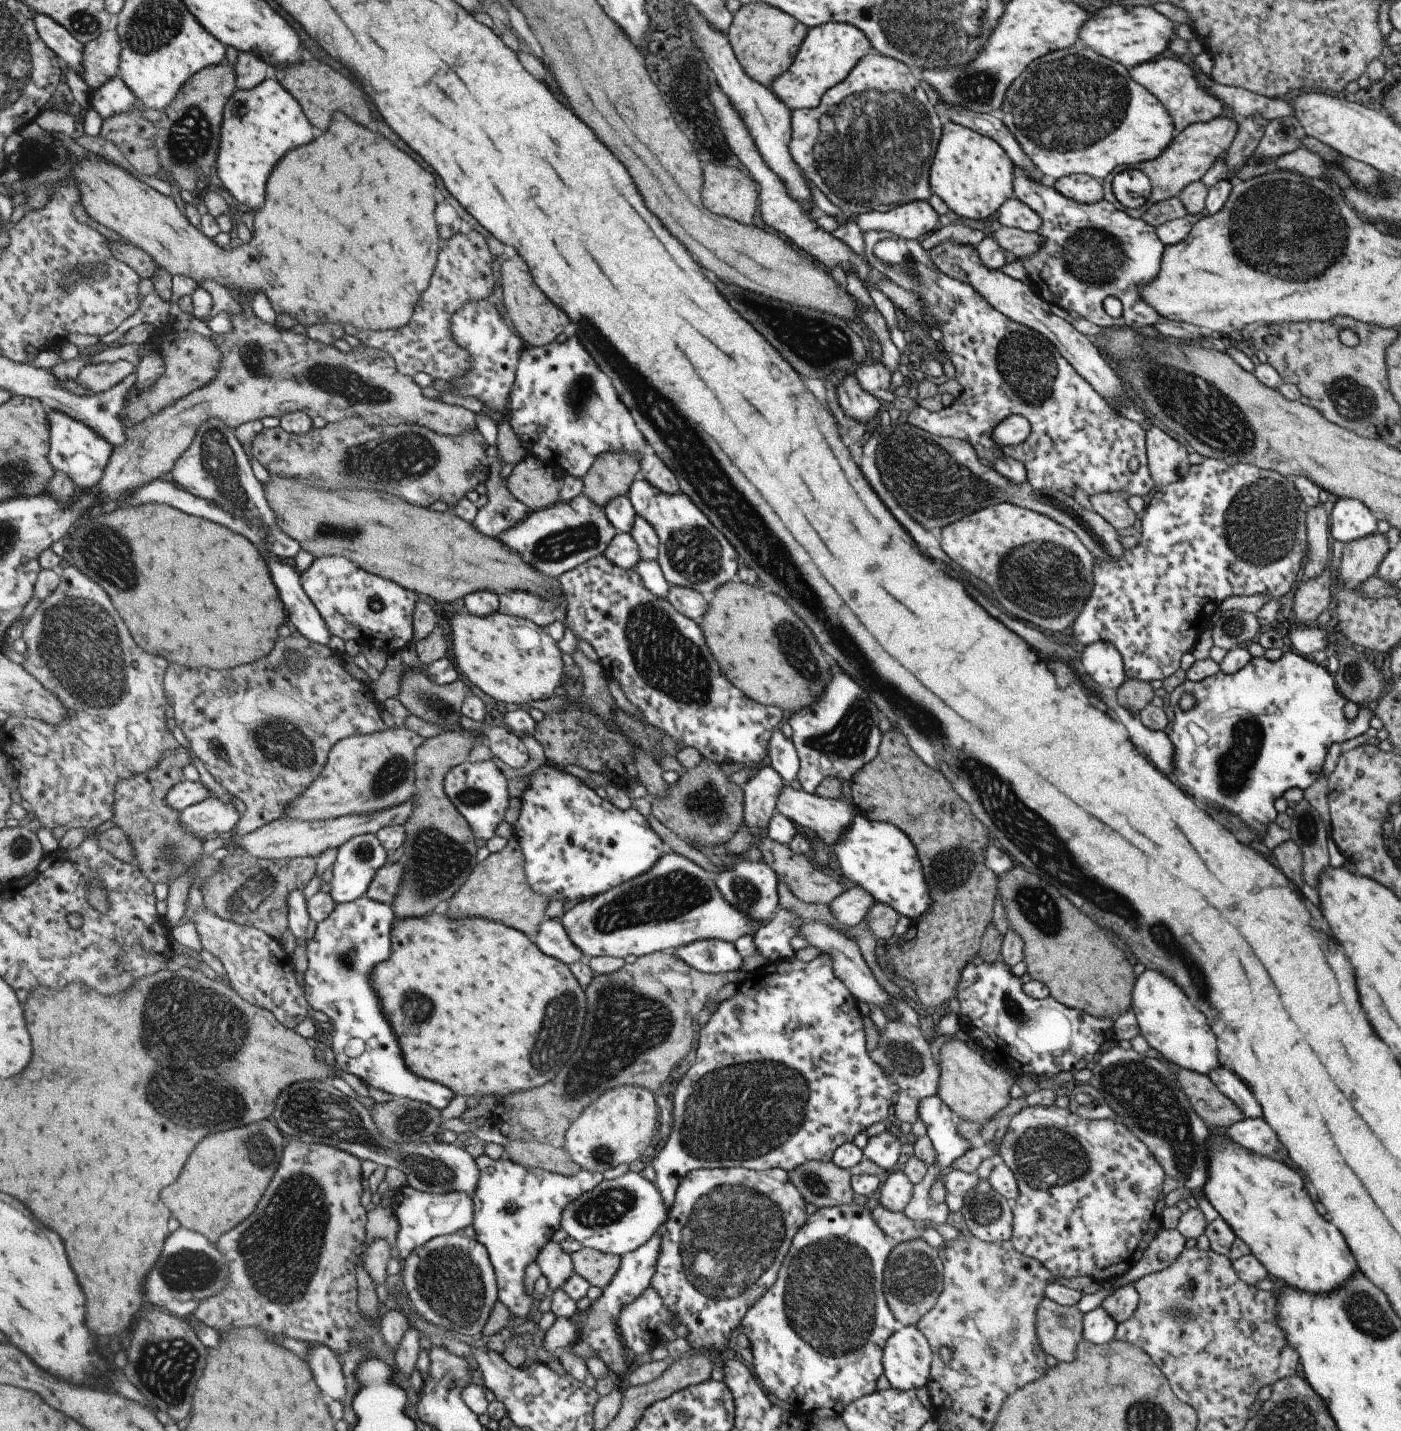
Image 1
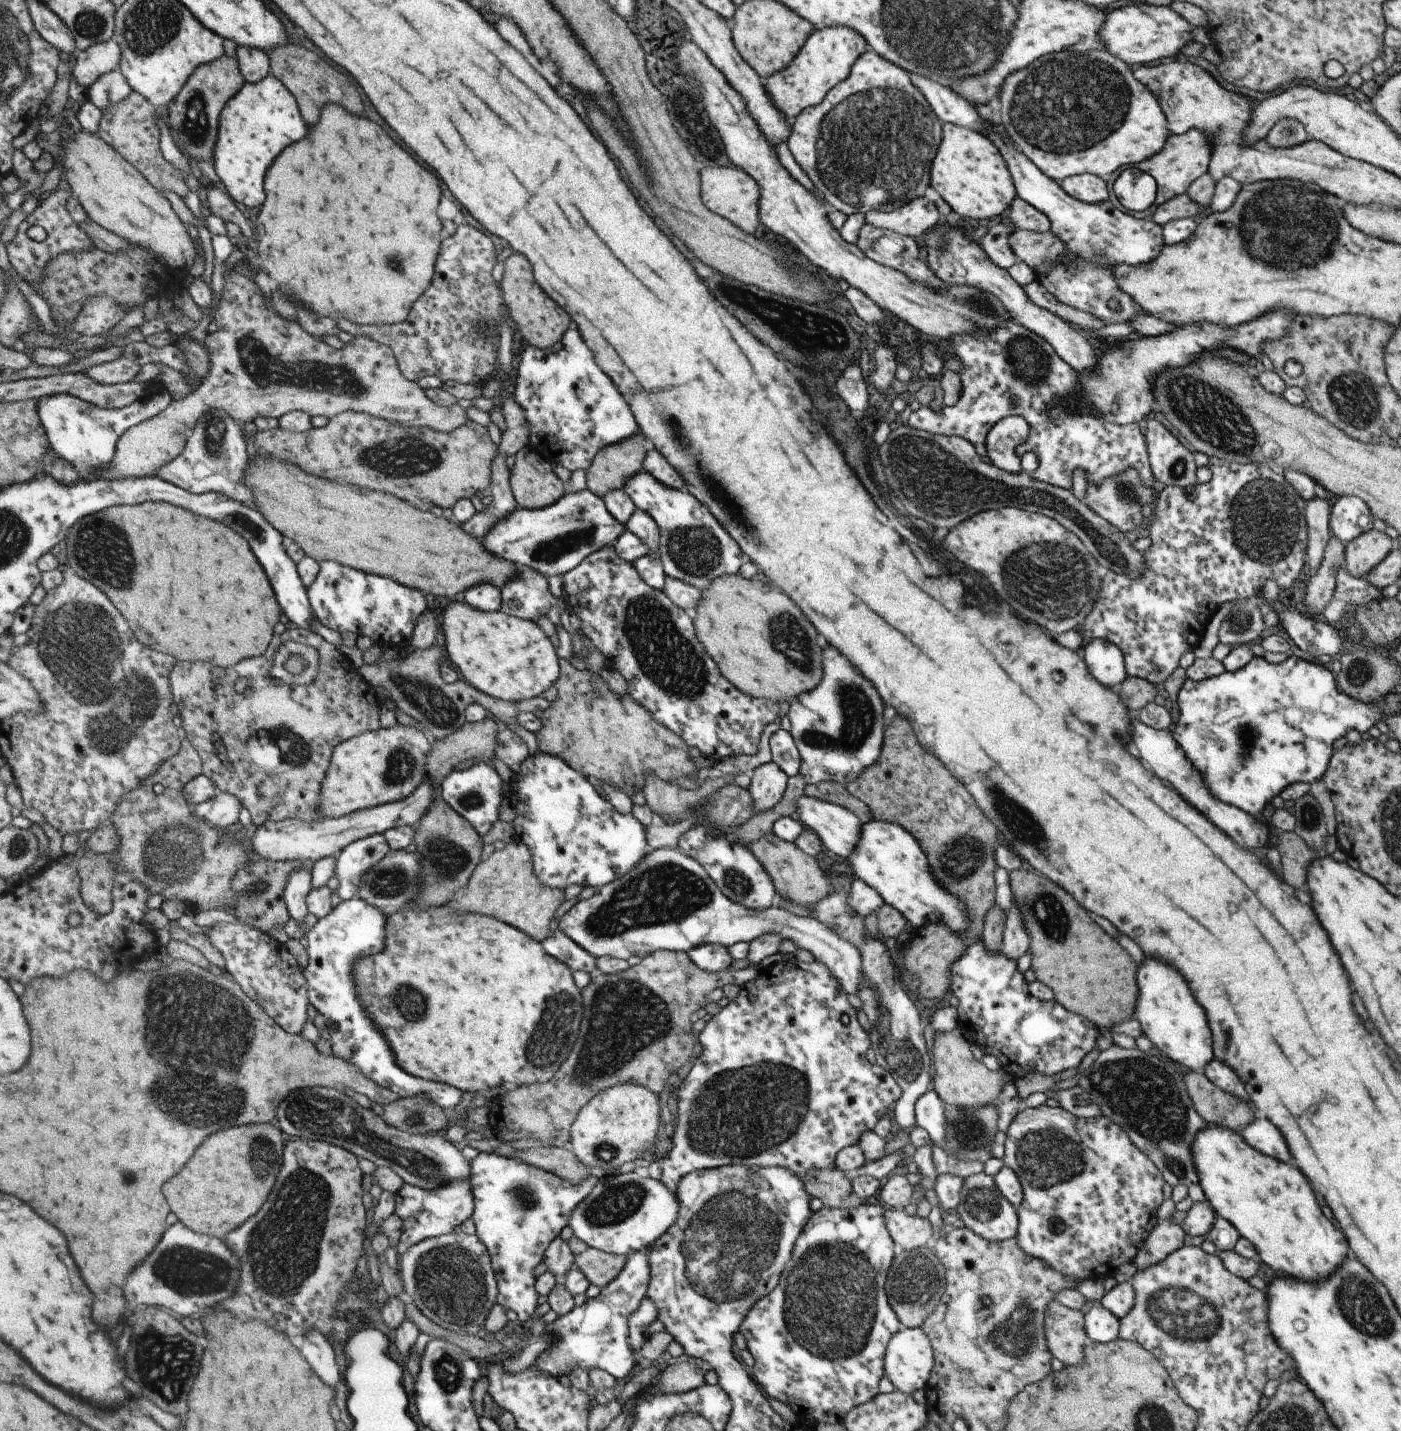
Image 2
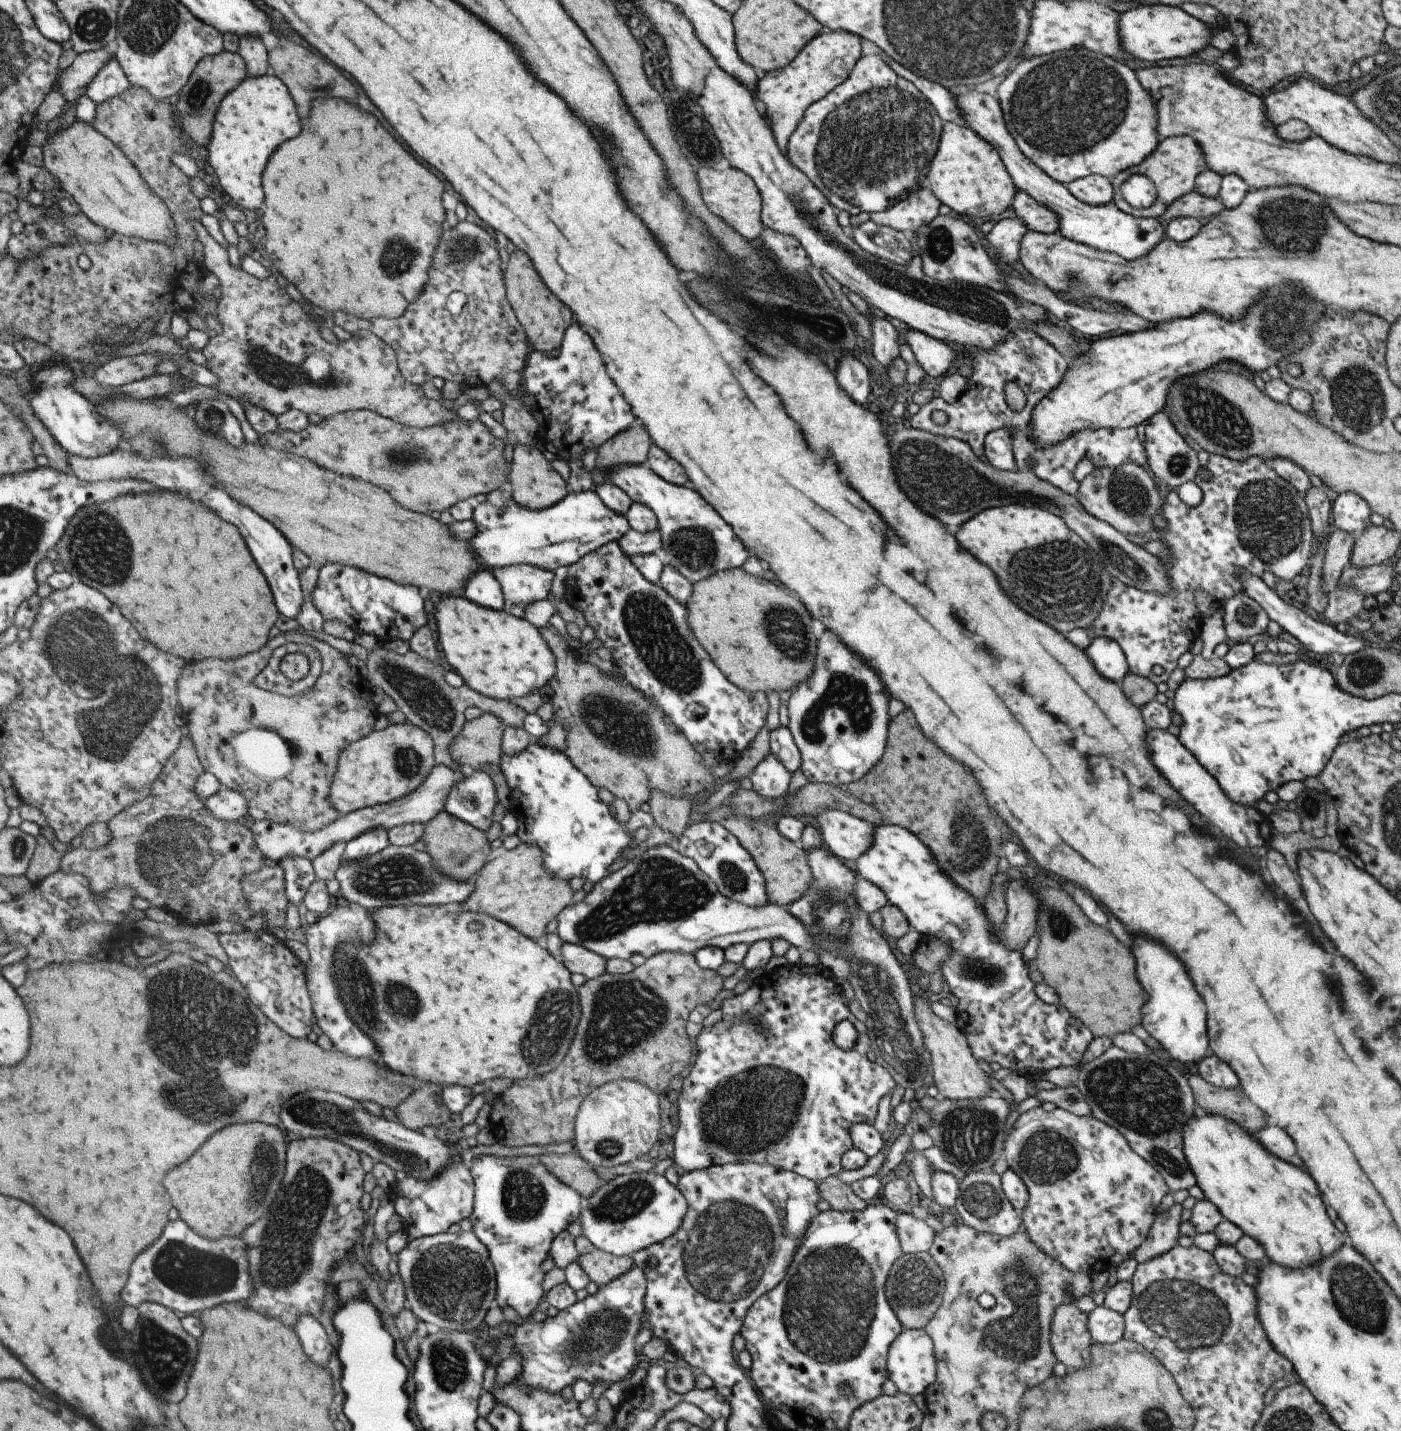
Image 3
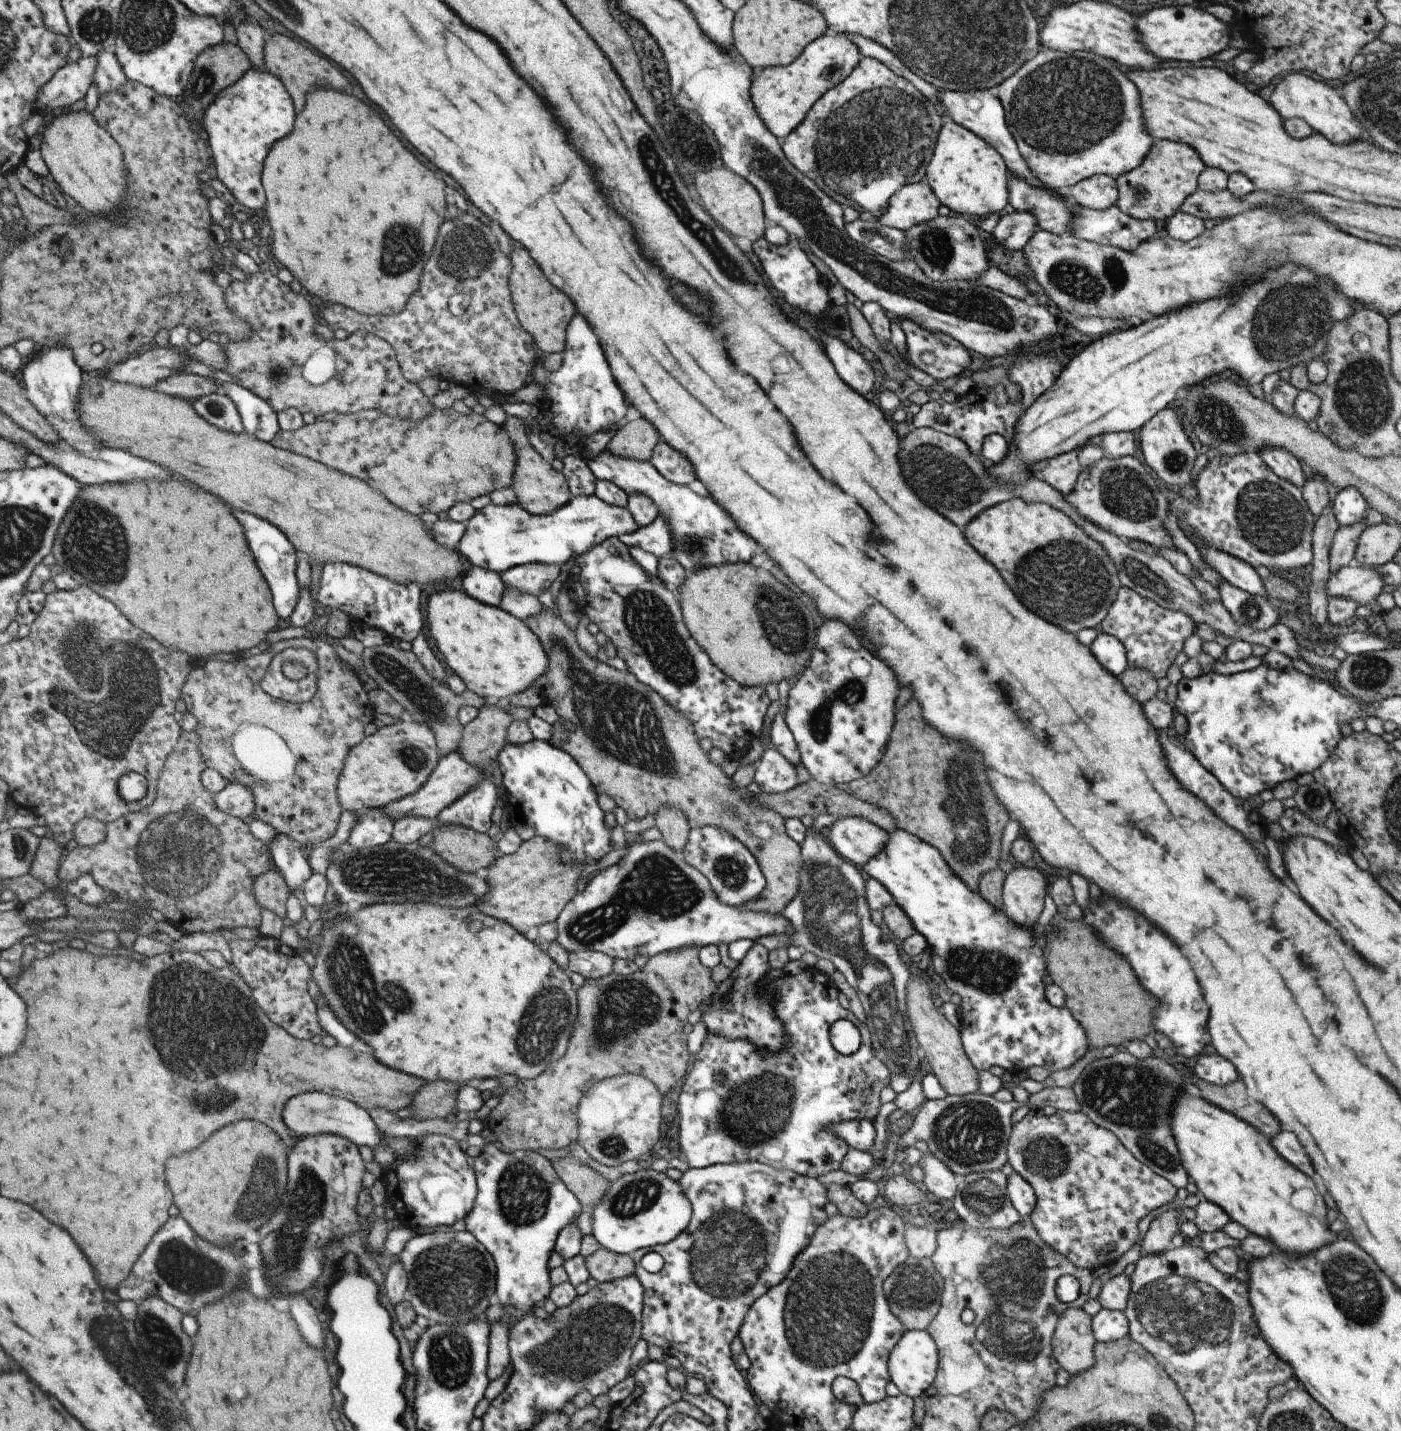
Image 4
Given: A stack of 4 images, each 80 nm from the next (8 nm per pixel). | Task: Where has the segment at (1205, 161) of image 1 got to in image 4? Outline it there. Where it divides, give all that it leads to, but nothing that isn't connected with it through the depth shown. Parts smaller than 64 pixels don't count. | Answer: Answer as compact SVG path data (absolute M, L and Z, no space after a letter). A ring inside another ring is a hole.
M1153 140L1141 164L1115 178L1118 197L1115 206L1137 220L1165 220L1177 212L1179 205L1198 188L1198 176L1206 166L1185 143Z

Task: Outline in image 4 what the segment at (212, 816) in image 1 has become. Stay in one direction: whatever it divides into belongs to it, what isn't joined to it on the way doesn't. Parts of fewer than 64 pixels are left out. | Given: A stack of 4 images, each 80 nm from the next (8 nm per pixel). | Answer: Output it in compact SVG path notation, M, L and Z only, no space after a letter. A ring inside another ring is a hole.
M229 783L225 790L216 794L218 807L226 814L240 819L251 819L256 812L256 796L254 792L241 783Z

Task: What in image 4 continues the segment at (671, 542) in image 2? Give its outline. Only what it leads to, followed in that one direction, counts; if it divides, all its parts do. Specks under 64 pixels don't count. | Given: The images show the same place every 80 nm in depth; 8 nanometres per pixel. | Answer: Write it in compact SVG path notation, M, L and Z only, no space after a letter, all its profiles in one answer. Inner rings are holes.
M582 448L578 454L596 479L611 481L627 494L637 491L652 500L658 514L668 524L672 538L672 556L681 564L685 573L699 567L714 567L723 563L749 563L757 548L755 542L749 540L747 534L739 532L731 518L709 498L701 498L687 485L672 483L663 478L649 461L618 457L605 449L592 457L583 458L585 450Z

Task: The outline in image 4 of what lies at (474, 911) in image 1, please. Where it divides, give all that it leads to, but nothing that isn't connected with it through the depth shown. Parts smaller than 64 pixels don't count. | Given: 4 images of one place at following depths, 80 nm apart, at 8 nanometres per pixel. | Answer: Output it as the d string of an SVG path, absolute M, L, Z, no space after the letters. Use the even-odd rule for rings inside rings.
M535 837L523 841L515 854L503 854L485 871L491 890L475 910L509 923L523 934L535 926L555 922L576 895L575 884L582 869L582 864L560 861L559 852L552 840Z

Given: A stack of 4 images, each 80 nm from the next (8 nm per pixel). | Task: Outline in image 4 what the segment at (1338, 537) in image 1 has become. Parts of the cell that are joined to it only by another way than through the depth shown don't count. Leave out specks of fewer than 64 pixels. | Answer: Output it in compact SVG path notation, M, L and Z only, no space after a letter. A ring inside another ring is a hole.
M1347 487L1337 492L1330 503L1334 517L1339 525L1350 525L1365 518L1368 504L1361 493L1353 487Z

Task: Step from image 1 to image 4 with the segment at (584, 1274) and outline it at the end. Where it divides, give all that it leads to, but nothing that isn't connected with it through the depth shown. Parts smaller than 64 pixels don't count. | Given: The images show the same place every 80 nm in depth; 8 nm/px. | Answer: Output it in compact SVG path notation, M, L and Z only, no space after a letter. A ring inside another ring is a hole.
M600 1248L584 1257L588 1273L598 1283L608 1283L631 1276L635 1268L630 1255L620 1255Z

